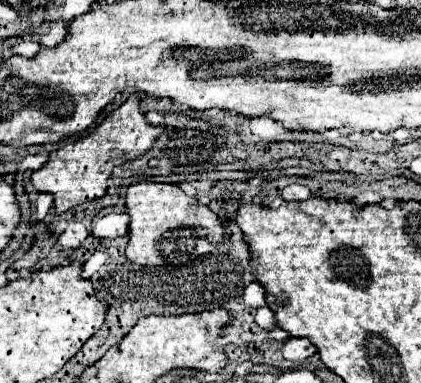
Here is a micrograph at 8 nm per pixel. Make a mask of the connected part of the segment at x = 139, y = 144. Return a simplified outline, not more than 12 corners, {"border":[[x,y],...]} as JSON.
{"border":[[133,93],[31,175],[57,213],[107,191],[165,127]]}

